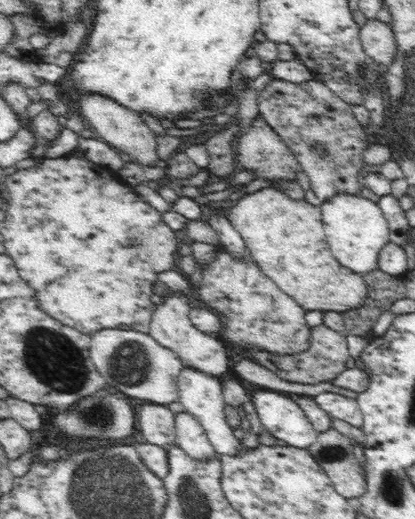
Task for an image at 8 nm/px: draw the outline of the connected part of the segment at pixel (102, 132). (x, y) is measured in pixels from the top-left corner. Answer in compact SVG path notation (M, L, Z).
M98 93L81 94L76 100L76 109L82 114L87 126L96 130L95 137L106 141L118 152L126 152L136 163L154 167L152 164L159 159L156 155L156 135L144 123L138 112Z

